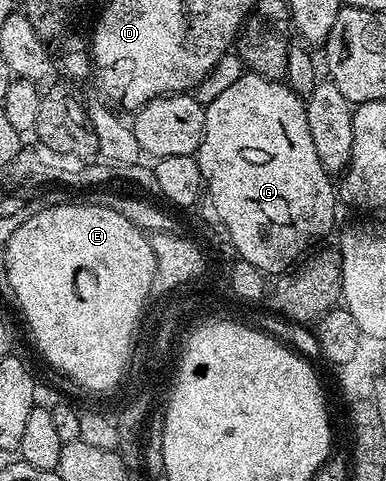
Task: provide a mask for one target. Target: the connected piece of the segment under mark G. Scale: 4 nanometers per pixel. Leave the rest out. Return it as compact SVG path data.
M246 73L204 108L206 129L198 158L206 195L212 199L222 227L228 230L229 241L236 246L235 254L268 277L285 274L336 219L338 191L333 176L318 161L304 105L305 100L295 95L287 82Z

